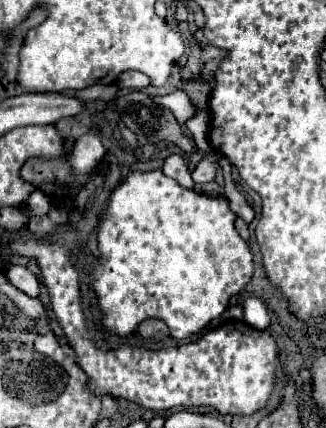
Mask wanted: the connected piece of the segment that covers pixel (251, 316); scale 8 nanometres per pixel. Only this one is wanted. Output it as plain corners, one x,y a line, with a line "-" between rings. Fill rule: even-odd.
250,295
244,299
242,303
242,311
244,311
244,321
256,329
266,329
270,325
270,315
268,309
264,305
262,299

